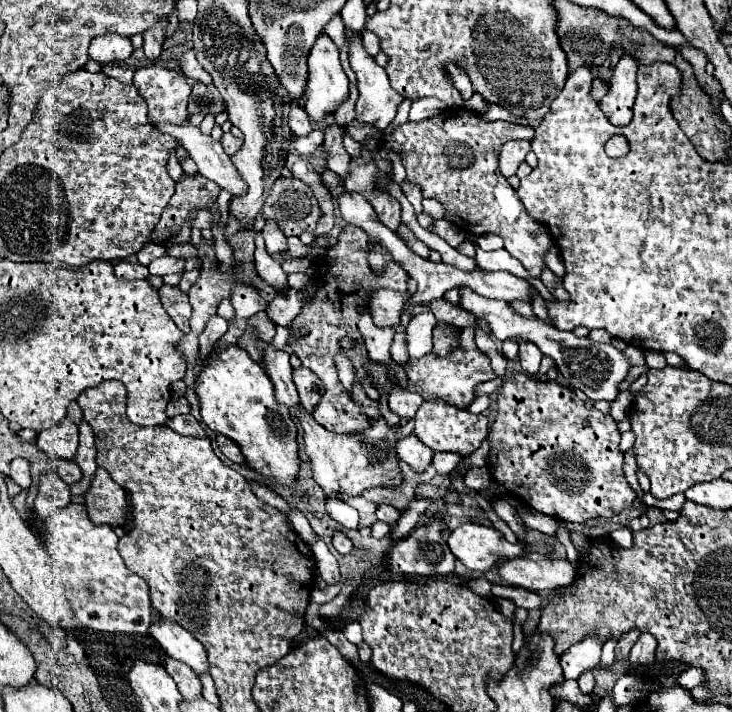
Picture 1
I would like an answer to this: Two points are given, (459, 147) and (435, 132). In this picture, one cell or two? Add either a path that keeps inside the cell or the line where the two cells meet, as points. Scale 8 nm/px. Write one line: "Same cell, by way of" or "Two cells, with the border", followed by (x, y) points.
Same cell, by way of (447, 140)

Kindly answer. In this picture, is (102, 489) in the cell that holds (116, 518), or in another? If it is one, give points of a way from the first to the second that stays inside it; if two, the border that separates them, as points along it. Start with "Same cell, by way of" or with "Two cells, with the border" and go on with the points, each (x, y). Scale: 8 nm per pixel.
Same cell, by way of (111, 502)

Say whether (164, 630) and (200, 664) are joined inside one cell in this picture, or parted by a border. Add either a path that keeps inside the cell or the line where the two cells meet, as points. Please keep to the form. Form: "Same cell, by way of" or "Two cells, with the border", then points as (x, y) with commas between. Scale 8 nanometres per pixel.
Same cell, by way of (181, 646)

